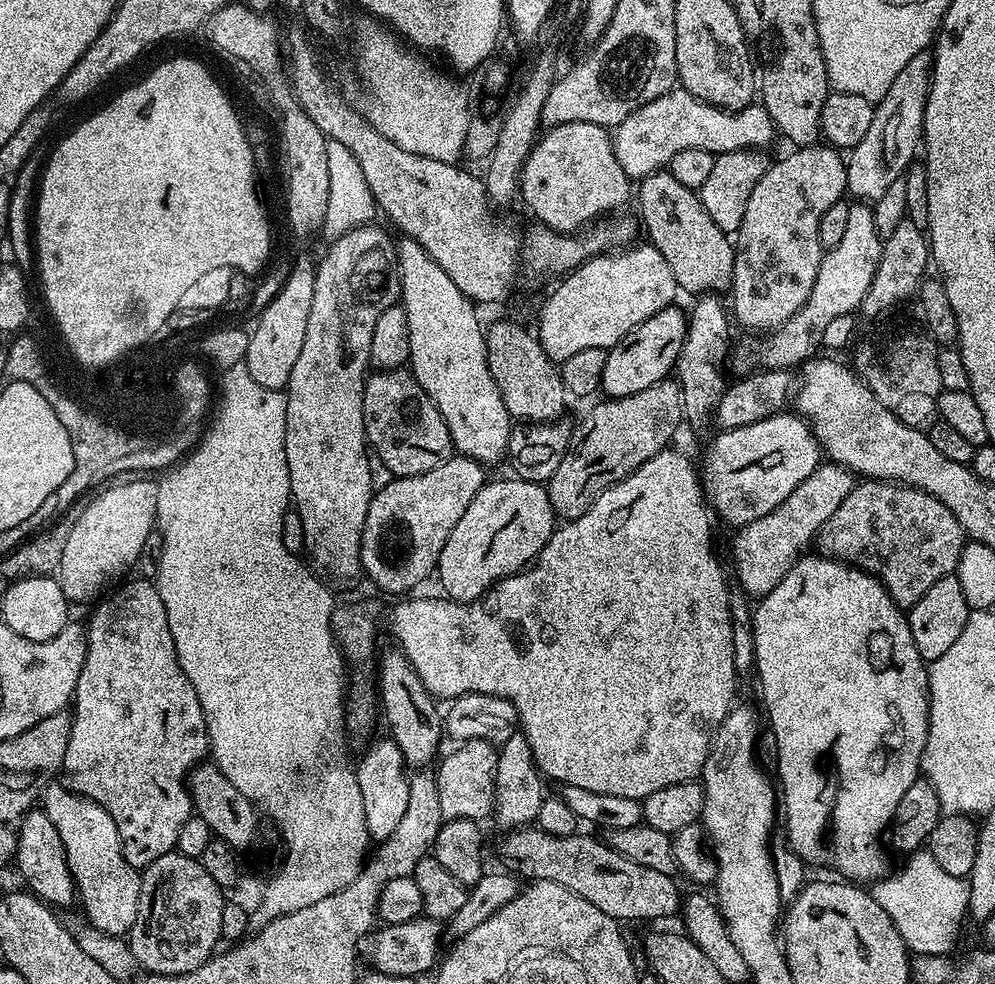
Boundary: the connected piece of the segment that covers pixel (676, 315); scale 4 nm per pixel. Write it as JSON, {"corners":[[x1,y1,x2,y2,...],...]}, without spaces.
{"corners":[[669,306,658,310,633,332,626,334,626,338,607,349,606,367,602,370,600,383,605,397,613,400,626,398,630,394,638,394,638,390,654,386,654,382,662,382,673,375,688,333,688,316,685,309,683,312,676,307]]}

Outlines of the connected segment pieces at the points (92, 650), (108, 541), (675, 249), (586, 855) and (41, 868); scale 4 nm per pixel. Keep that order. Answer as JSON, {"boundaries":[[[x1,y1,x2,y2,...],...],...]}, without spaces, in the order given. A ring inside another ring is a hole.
{"boundaries":[[[135,579,130,581,125,588,118,589,109,600,101,599,95,605,97,608,93,610,92,617,86,620,88,633,86,662,82,662,82,670,78,674,74,707,70,712,72,729,66,746,66,758,62,772,63,775,68,775,67,787,77,792,79,796,88,796,94,802,98,802,110,814,110,818,114,818,114,822,118,826,118,834,126,862,130,862,130,866,134,866,138,870,143,870,149,868,158,858,162,858,162,854,175,849,178,834,182,834,182,826,186,826,188,819,194,815,192,794,186,781,189,779,192,769,209,755,210,749,206,718,202,714,198,694,194,694,194,686,190,686,190,678,186,678,186,674,178,662,178,654,174,650,174,638,170,634,170,622,166,618,166,606,162,606,160,592,151,579]],[[146,476,137,478,140,479,106,489,83,510,78,518,75,517,58,569,60,585,69,603,88,602,92,599,95,601,106,586,126,573,129,568,131,570,140,557,146,538,156,526,159,483,155,479,146,479,149,478]],[[667,170,644,177,638,184,638,196,639,192,643,231,648,231,647,239,666,258,677,289,695,294,727,293,732,286,736,250,729,233,714,226,714,218,706,214,699,195]],[[525,826,505,835,508,837,501,842,500,852,521,877,558,882,618,922,660,920,681,911,682,891,673,877,638,866,638,862,630,862,630,858,622,858,622,854,615,852,603,839,580,835,558,837,540,827]],[[29,810,19,821,15,864,17,870,20,871,21,878,28,883,25,884,27,891,46,904,60,909,66,907,67,904,75,905,77,903,76,880,68,865,66,846,62,846,58,826,54,826,54,822,50,822,50,818,43,810]]]}

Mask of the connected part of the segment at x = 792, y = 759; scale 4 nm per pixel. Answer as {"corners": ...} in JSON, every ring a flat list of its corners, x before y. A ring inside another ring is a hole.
{"corners":[[827,554,815,555,801,556,778,582,778,586,759,597,757,604,760,605,755,605,752,614,756,655,754,672,760,675,760,692,764,695,768,724,776,735,776,768,780,771,778,788,782,793,782,820,788,823,787,843,792,851,800,855,805,865,821,864,824,868,833,868,836,871,833,873,848,882,875,882,886,876,884,867,888,864,884,857,882,837,892,823,894,810,898,810,898,802,902,802,902,794,906,794,906,790,910,790,910,786,921,775,920,756,928,737,928,668,926,661,918,654,918,646,914,646,914,634,910,634,907,615,892,601,882,582,860,568,845,564,843,560]]}

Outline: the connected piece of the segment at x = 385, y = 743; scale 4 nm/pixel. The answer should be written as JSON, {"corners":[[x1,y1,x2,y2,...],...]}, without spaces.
{"corners":[[391,738,376,740,372,749,365,754,354,768,356,781,362,794,362,810,366,814,366,830,373,841,379,842,390,838,398,827,398,822,403,818,408,799,410,798,410,776,406,771,402,750]]}

